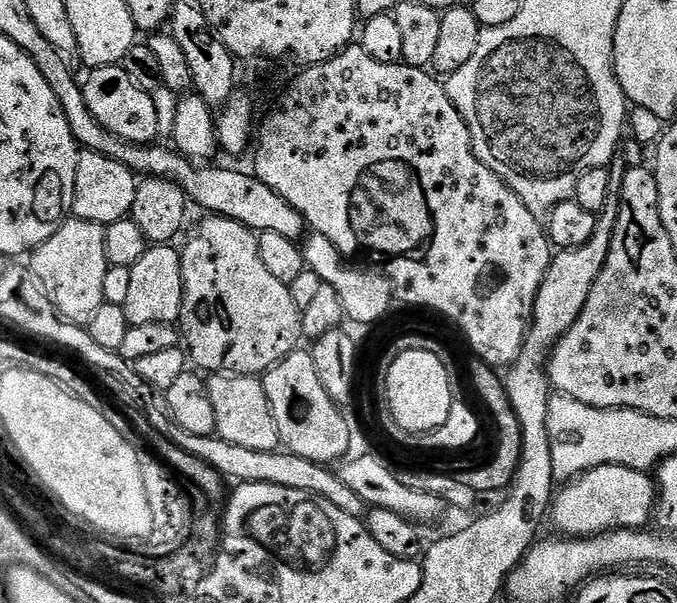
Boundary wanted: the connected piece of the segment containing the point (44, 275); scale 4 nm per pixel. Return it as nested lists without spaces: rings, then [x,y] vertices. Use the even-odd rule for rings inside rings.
[[[68,218],[46,242],[32,249],[26,264],[41,291],[59,317],[72,324],[87,325],[89,318],[104,303],[102,281],[110,267],[106,258],[105,225]]]

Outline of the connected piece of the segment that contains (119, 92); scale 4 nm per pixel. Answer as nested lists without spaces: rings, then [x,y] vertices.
[[[111,64],[91,69],[87,75],[88,81],[85,79],[82,84],[86,106],[90,106],[90,114],[94,114],[110,134],[131,144],[150,144],[157,139],[158,117],[154,115],[152,93],[134,86],[124,67]]]

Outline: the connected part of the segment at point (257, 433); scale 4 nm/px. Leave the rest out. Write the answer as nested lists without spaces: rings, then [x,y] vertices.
[[[212,374],[207,377],[206,385],[216,423],[215,435],[221,436],[226,442],[234,442],[234,446],[246,446],[246,450],[275,452],[281,447],[278,426],[275,425],[274,414],[271,413],[270,402],[267,401],[266,390],[263,389],[263,379],[254,376]]]

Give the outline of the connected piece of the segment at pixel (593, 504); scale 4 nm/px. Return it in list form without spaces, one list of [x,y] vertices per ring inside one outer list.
[[[603,464],[597,468],[591,468],[589,472],[582,472],[571,482],[565,483],[564,488],[555,493],[550,504],[550,520],[557,528],[559,535],[564,538],[583,538],[596,536],[599,532],[607,532],[614,528],[643,529],[647,520],[651,521],[654,516],[658,484],[655,479],[651,480],[648,472],[639,472],[633,468],[627,468],[621,464]]]

